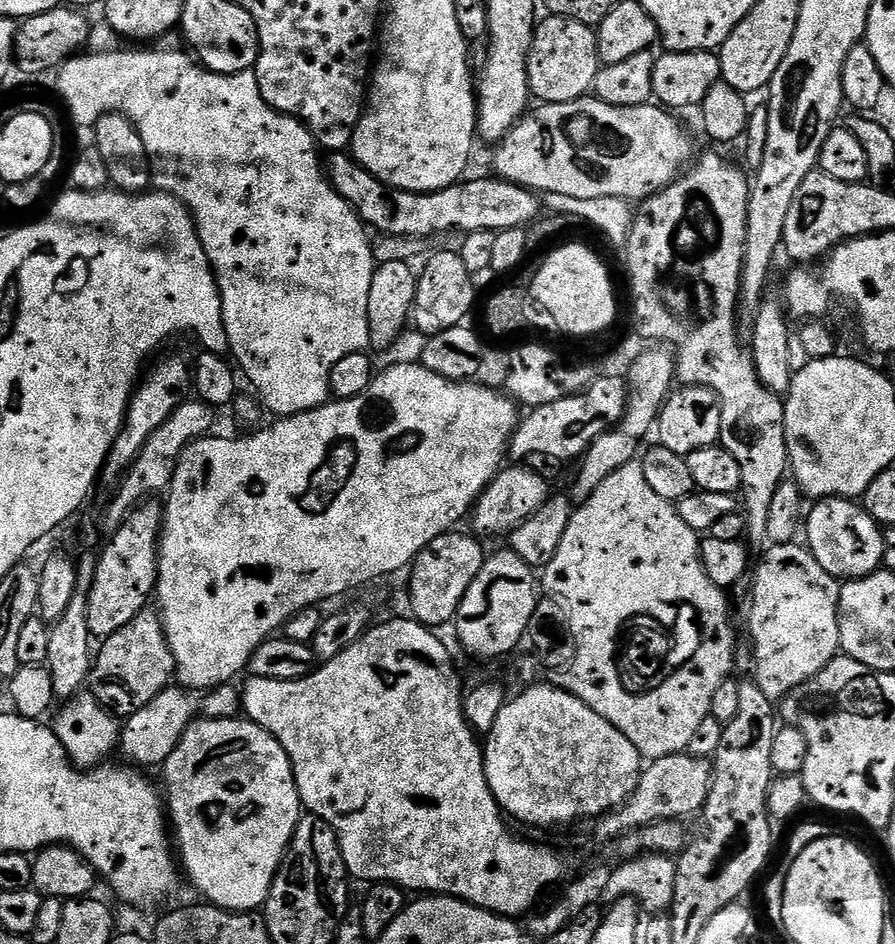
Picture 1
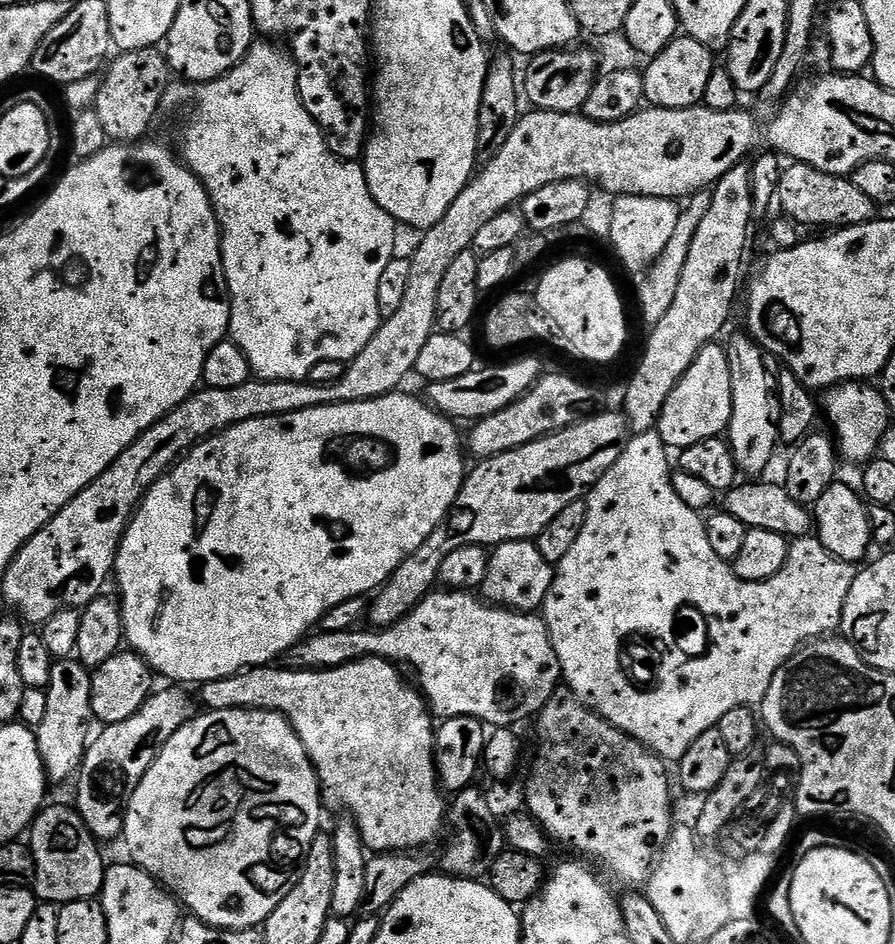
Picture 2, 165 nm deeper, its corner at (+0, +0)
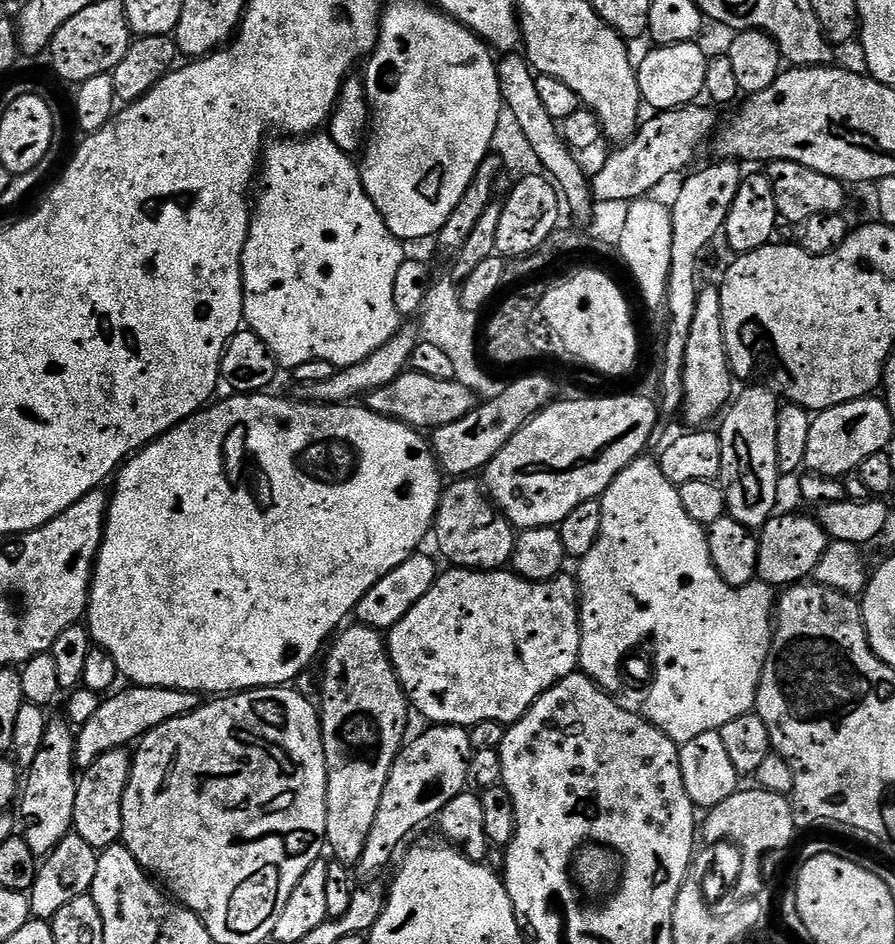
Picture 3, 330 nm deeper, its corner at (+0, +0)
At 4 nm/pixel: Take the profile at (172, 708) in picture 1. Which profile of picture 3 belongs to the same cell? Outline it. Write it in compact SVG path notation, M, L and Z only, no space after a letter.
M115 748L102 754L90 767L79 773L74 798L72 827L75 835L97 850L112 847L124 835L124 791L131 776L133 757L124 748Z

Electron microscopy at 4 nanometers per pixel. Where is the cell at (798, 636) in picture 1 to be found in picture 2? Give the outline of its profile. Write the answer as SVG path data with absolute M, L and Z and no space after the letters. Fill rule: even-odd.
M655 430L637 432L629 439L618 462L614 462L614 466L610 466L610 470L606 470L606 474L602 474L600 481L592 487L592 491L587 493L588 509L586 510L586 523L582 526L582 534L578 534L578 539L574 542L574 547L566 554L566 558L562 558L562 562L555 565L552 585L544 599L542 615L548 627L550 642L554 646L554 654L558 654L560 675L567 691L576 695L591 712L597 712L606 722L618 726L618 730L630 734L638 742L645 744L661 760L678 762L682 754L686 754L686 750L694 746L694 741L702 738L702 734L706 734L706 730L720 725L722 718L729 710L759 705L763 701L766 690L770 690L770 682L777 670L809 640L827 637L839 629L842 610L846 606L846 598L850 594L850 586L854 582L857 569L851 563L832 556L815 535L809 534L793 539L789 543L788 557L782 570L778 570L778 574L762 582L746 582L738 578L734 574L731 563L718 558L718 554L714 554L714 549L710 547L710 538L706 538L705 517L699 512L690 510L690 506L686 506L686 502L678 498L678 493L674 491L672 485L674 468L673 465L668 465L668 456L670 456L670 450L662 442L660 433ZM682 602L694 602L700 606L696 608L696 612L702 616L702 622L704 622L702 650L696 654L658 654L654 657L656 669L652 672L652 684L636 684L634 677L624 673L624 643L630 638L640 638L640 630L668 630L674 610Z

